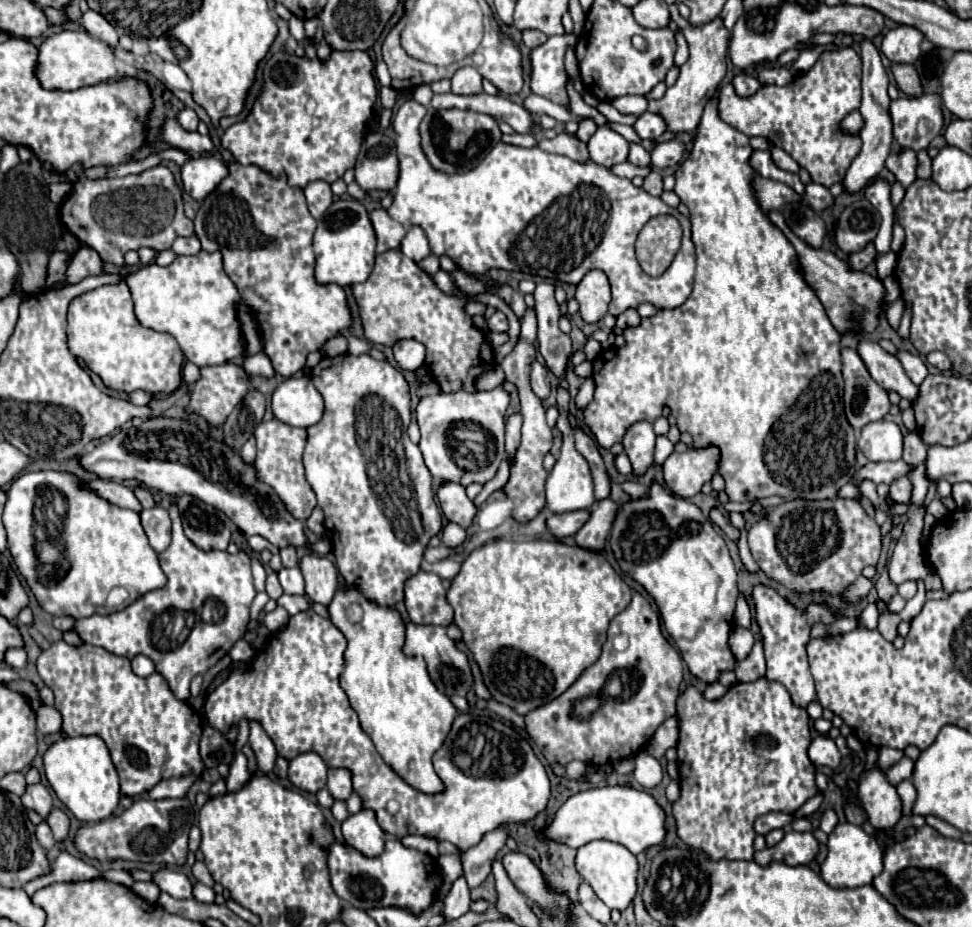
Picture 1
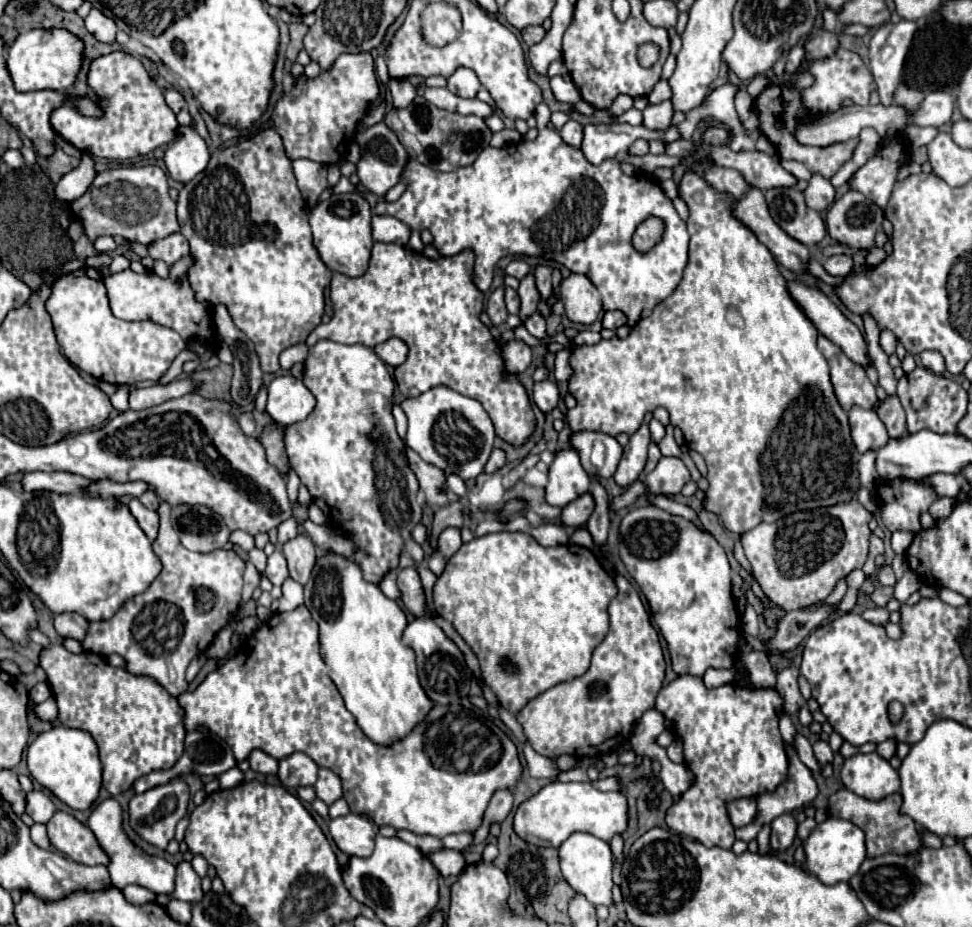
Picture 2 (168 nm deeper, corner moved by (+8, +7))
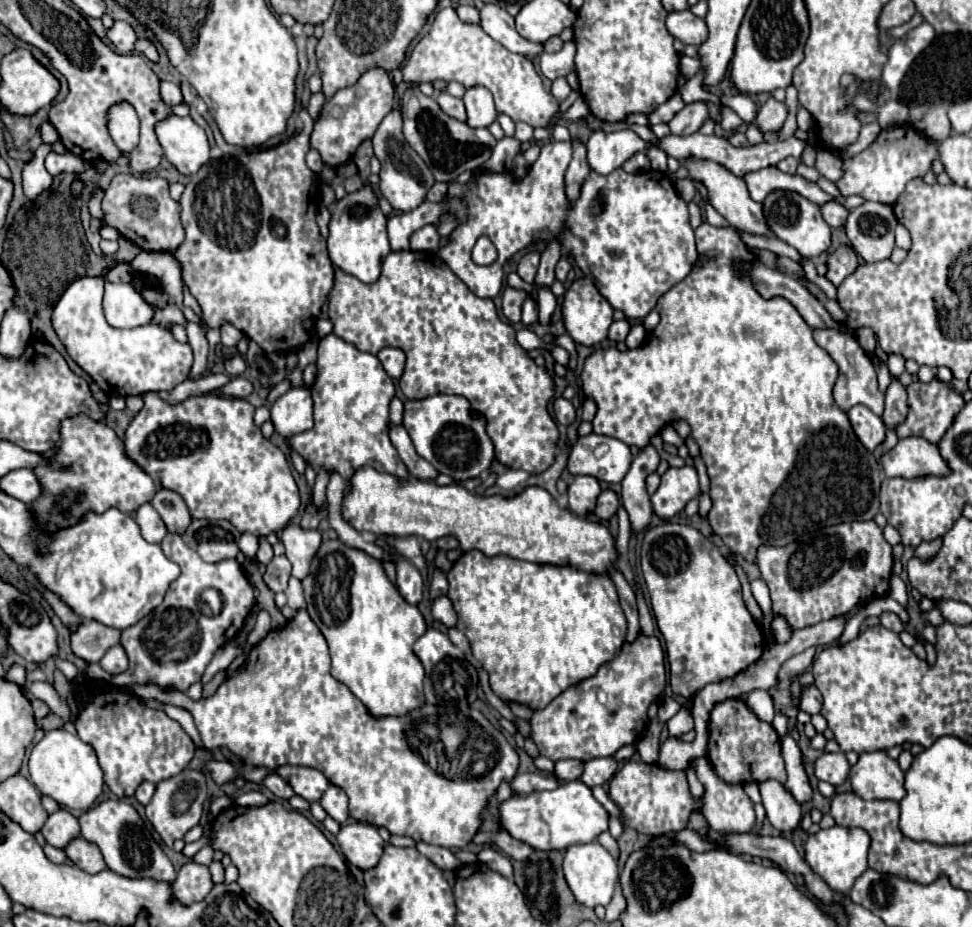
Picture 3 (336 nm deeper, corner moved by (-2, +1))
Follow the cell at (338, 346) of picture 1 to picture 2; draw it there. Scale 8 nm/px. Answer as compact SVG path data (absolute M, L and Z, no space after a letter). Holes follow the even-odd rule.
M374 243L370 267L362 277L350 279L342 273L334 273L332 285L330 285L330 297L334 303L334 317L326 325L318 325L310 337L306 339L306 345L312 347L314 343L322 339L330 339L344 345L366 345L374 347L380 341L386 341L390 337L400 337L408 345L408 359L396 367L394 379L398 389L404 397L416 397L428 389L434 387L450 387L458 391L460 395L478 399L484 409L488 411L496 435L500 435L504 441L510 441L514 445L522 445L532 429L534 429L534 413L528 401L528 395L516 375L508 375L504 371L504 361L500 355L500 345L494 341L488 327L480 321L480 311L484 305L484 295L478 291L472 275L474 275L475 256L472 251L458 253L454 257L440 257L438 261L432 261L424 257L424 253L410 251L402 245L394 243Z

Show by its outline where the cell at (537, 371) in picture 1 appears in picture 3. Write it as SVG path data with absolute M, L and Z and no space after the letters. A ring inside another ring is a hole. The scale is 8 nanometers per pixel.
M564 397L554 399L554 415L556 415L556 421L562 425L572 425L576 419L576 411L574 411L572 403Z

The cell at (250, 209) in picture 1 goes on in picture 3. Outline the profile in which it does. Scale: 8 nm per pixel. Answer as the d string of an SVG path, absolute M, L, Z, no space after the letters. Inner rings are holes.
M306 109L300 111L300 119L304 130L286 143L244 155L222 155L202 165L202 169L190 177L180 197L180 221L186 239L180 249L174 251L184 283L202 307L208 327L232 323L264 351L278 353L298 351L310 339L314 323L320 317L320 307L334 285L334 267L328 259L326 239L316 225L320 179L306 165L314 121Z

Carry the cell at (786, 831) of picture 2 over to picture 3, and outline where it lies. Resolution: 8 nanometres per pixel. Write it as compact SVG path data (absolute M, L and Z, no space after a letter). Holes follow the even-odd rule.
M760 781L760 797L768 821L782 833L788 833L800 823L800 803L780 781Z

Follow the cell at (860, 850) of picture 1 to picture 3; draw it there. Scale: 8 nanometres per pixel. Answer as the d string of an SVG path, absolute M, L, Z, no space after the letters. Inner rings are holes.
M834 825L830 829L820 829L818 833L808 835L804 845L804 859L834 891L848 893L854 881L868 869L866 861L868 847L870 847L870 837L864 829L846 829Z

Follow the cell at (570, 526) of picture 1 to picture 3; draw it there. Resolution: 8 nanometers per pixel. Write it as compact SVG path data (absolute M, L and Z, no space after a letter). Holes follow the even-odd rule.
M606 489L600 493L598 497L598 505L596 505L596 515L600 519L610 519L612 515L616 515L616 509L618 509L620 501L618 501L618 495L612 491L612 489Z

